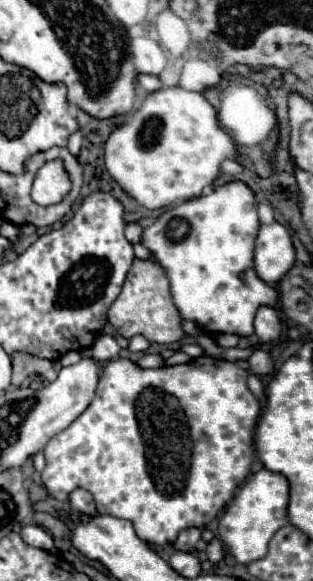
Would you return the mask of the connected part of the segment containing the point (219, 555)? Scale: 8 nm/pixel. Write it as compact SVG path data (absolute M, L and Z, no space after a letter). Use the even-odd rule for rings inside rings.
M219 539L209 541L209 543L207 543L205 553L207 553L207 557L209 557L209 561L211 561L211 563L221 561L221 559L223 559L223 545L221 545L221 541L219 541Z

